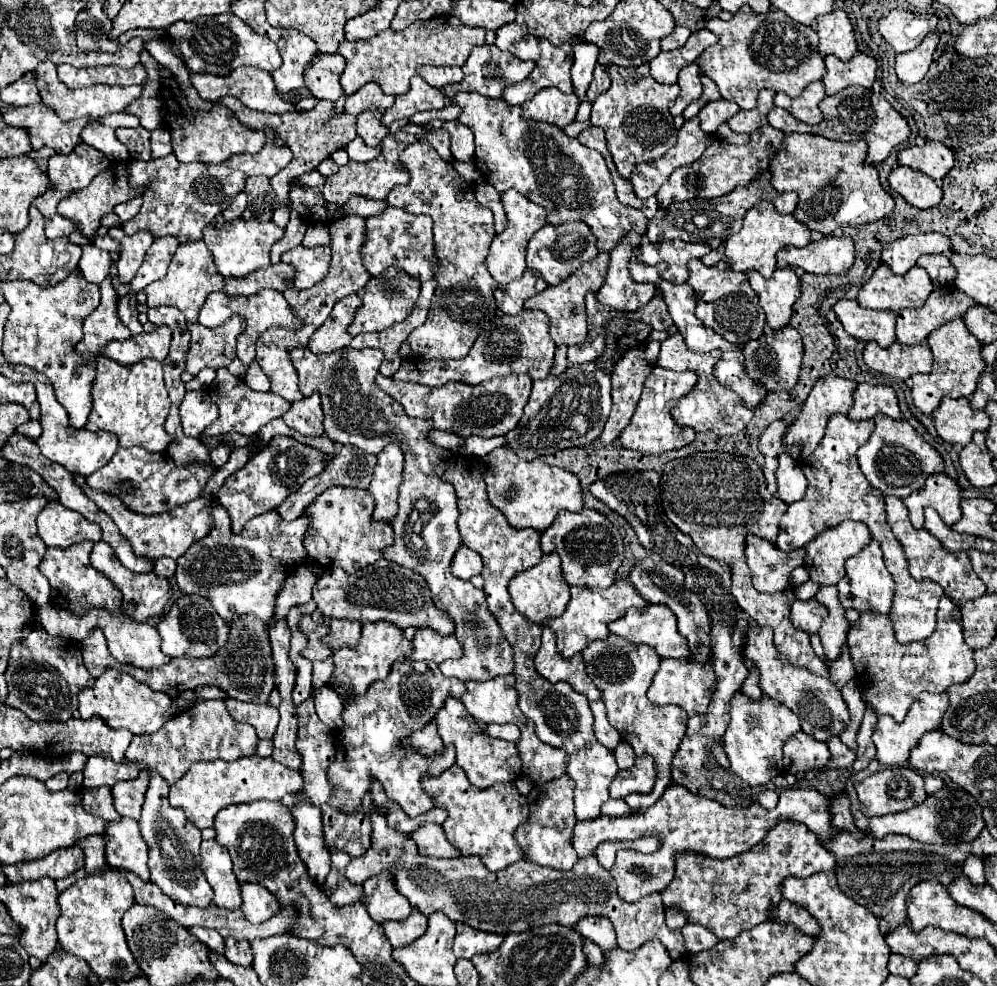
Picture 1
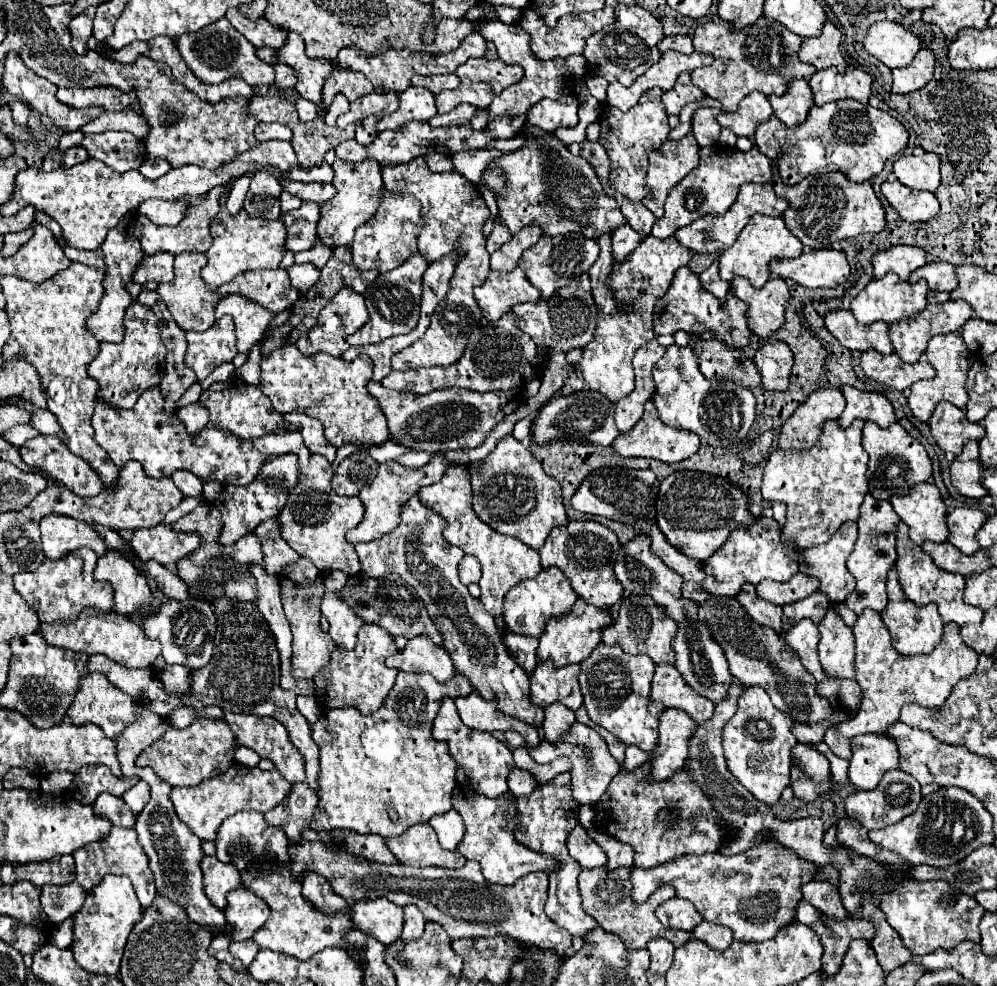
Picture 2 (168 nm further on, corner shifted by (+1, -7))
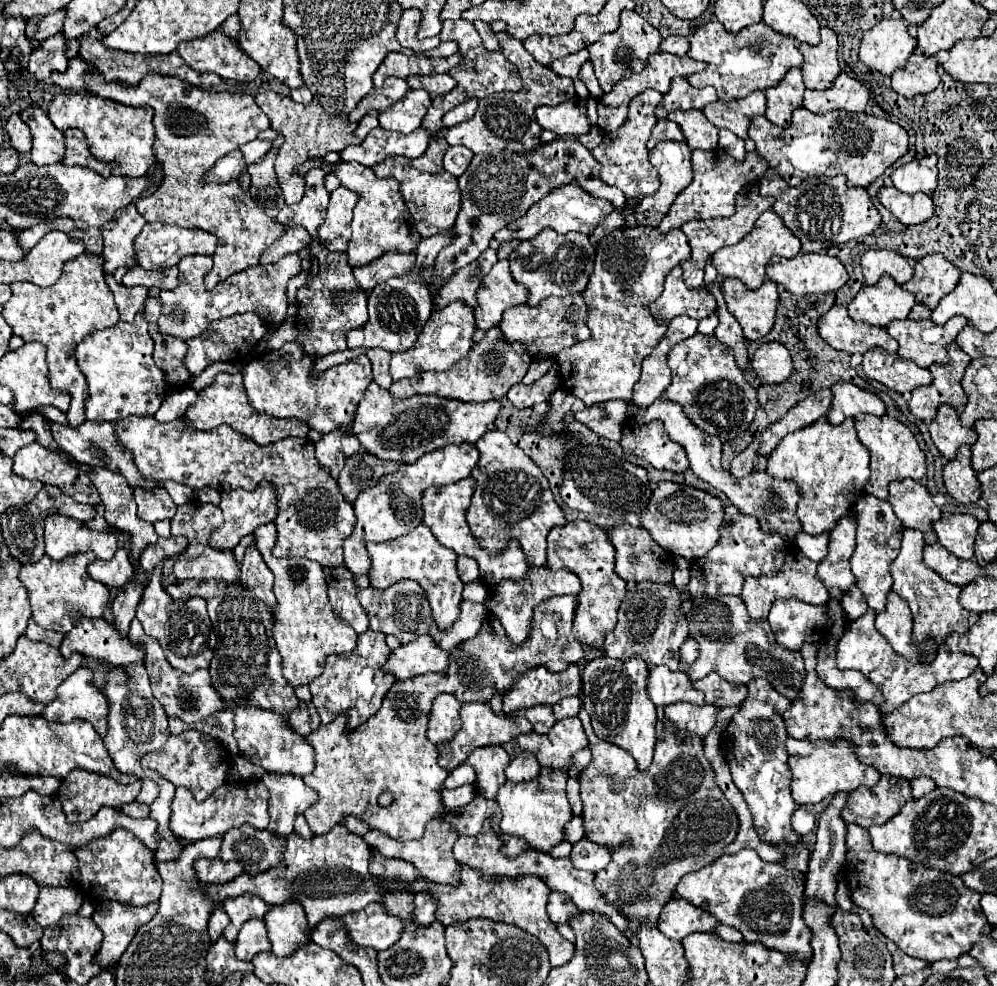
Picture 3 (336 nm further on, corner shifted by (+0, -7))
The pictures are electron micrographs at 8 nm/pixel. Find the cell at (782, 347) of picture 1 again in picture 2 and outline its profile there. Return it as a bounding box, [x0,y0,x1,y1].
[753,342,793,390]

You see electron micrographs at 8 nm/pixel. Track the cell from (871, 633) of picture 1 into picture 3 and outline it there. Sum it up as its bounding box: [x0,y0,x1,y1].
[836,608,978,714]

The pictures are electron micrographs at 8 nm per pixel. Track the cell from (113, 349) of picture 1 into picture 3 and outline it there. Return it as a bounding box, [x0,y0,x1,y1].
[76,312,166,420]

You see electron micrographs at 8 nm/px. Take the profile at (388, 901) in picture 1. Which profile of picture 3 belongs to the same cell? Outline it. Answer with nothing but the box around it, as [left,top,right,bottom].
[342,902,404,950]

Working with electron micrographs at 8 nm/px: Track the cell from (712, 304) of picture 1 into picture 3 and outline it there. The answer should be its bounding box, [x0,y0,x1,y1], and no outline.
[650,266,716,324]

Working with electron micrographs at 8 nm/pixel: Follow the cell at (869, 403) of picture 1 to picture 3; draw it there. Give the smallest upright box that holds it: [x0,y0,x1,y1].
[826,382,886,424]

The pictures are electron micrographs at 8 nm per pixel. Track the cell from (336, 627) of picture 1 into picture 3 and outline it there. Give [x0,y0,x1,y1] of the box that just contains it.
[324,566,368,634]

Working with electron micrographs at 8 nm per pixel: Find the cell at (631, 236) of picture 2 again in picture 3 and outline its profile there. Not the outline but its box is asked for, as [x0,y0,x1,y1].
[592,88,662,228]

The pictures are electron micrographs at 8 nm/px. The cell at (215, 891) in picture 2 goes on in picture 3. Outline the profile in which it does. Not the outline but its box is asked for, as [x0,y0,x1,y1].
[194,858,244,884]

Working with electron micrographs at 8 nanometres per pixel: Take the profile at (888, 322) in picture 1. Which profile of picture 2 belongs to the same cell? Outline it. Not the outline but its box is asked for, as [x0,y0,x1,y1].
[825,310,893,354]

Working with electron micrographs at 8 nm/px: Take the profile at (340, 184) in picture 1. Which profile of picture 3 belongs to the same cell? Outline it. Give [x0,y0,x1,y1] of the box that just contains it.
[318,186,360,252]

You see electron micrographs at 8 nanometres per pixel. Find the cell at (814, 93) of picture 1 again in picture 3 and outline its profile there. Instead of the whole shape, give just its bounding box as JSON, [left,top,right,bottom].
[766,68,804,128]

